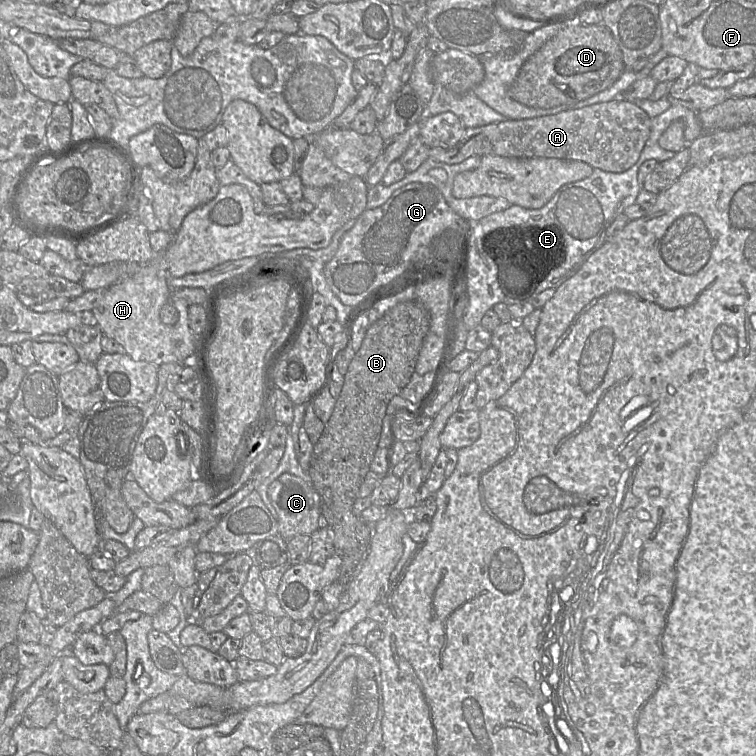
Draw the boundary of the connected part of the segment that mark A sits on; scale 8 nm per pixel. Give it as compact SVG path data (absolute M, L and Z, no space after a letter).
M615 99L555 115L466 128L456 146L432 147L429 158L446 164L458 164L471 156L483 155L558 158L579 160L593 168L622 173L637 162L650 131L651 118L643 109L625 99Z

